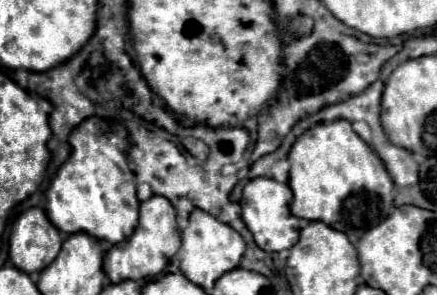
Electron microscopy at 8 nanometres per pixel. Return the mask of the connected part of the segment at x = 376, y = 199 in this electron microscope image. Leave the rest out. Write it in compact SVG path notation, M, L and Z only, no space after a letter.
M343 118L329 124L315 124L305 130L289 150L289 186L293 190L291 212L305 220L321 220L327 226L359 238L369 228L383 222L393 208L393 180L385 164L369 146L353 132Z

